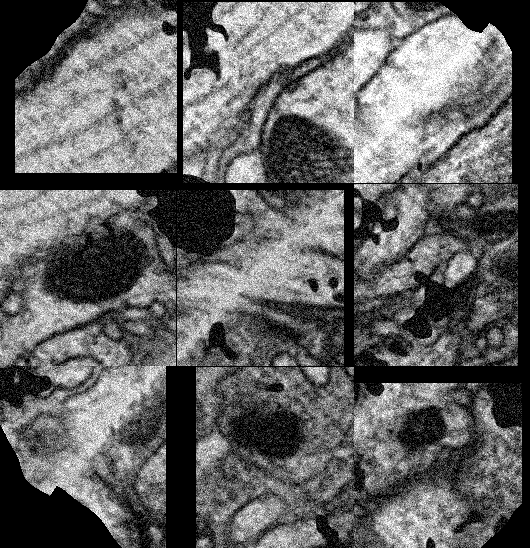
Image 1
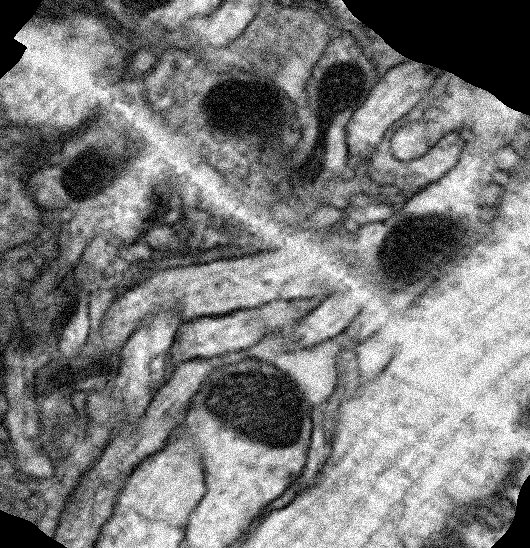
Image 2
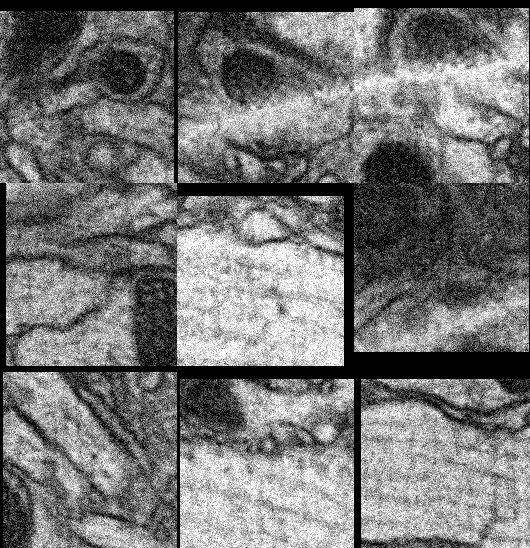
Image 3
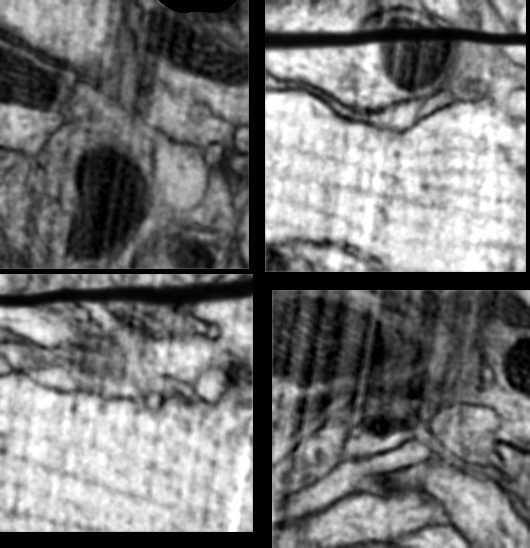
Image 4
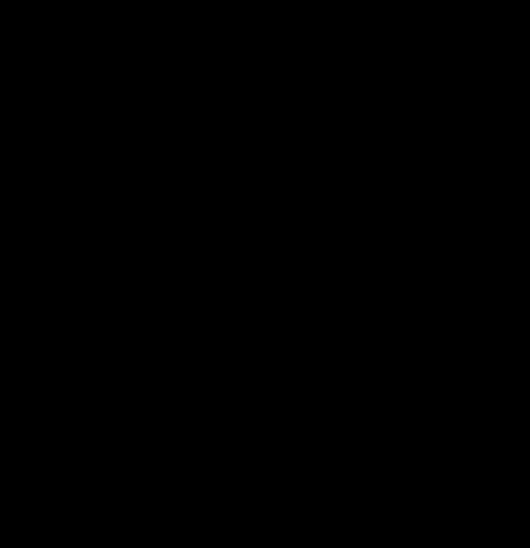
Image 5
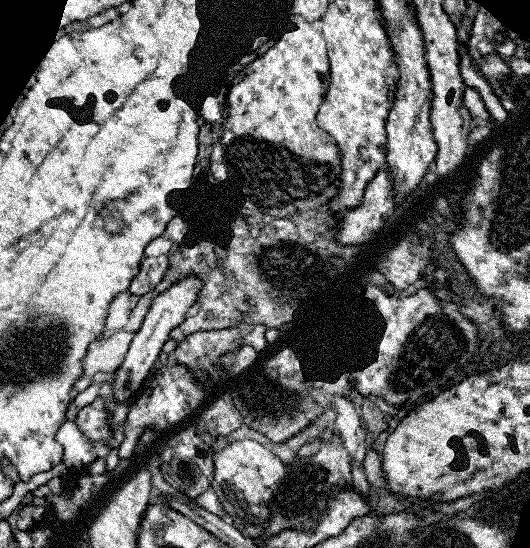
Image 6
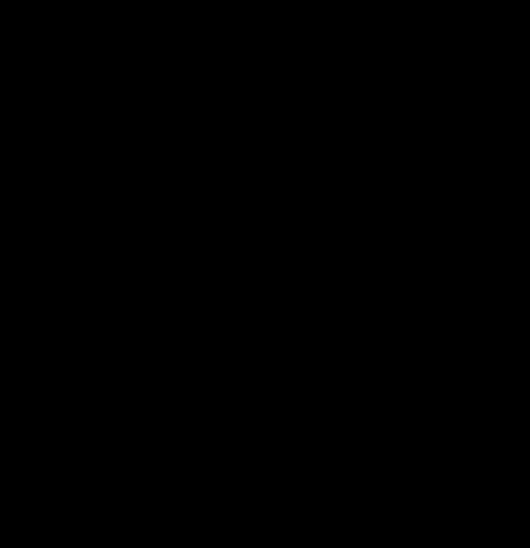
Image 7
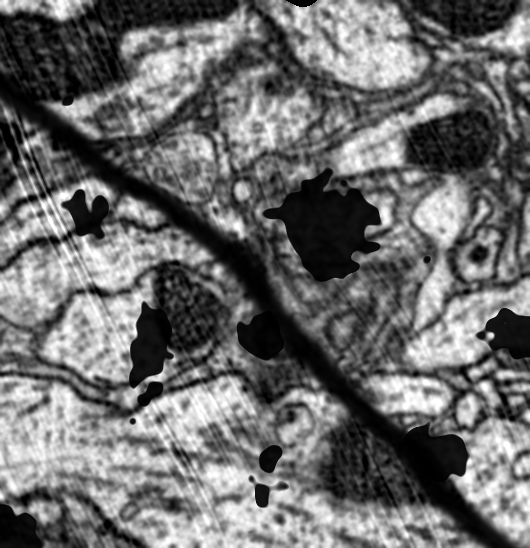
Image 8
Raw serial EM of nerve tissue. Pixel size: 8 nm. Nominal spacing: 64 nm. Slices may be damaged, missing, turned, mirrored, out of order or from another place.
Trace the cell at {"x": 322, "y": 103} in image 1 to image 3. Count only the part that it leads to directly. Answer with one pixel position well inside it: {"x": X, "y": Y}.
{"x": 153, "y": 333}

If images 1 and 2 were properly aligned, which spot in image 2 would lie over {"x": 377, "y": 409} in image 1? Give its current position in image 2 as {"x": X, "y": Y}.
{"x": 131, "y": 186}

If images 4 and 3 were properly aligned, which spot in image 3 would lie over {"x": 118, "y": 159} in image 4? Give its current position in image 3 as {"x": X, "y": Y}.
{"x": 406, "y": 159}

